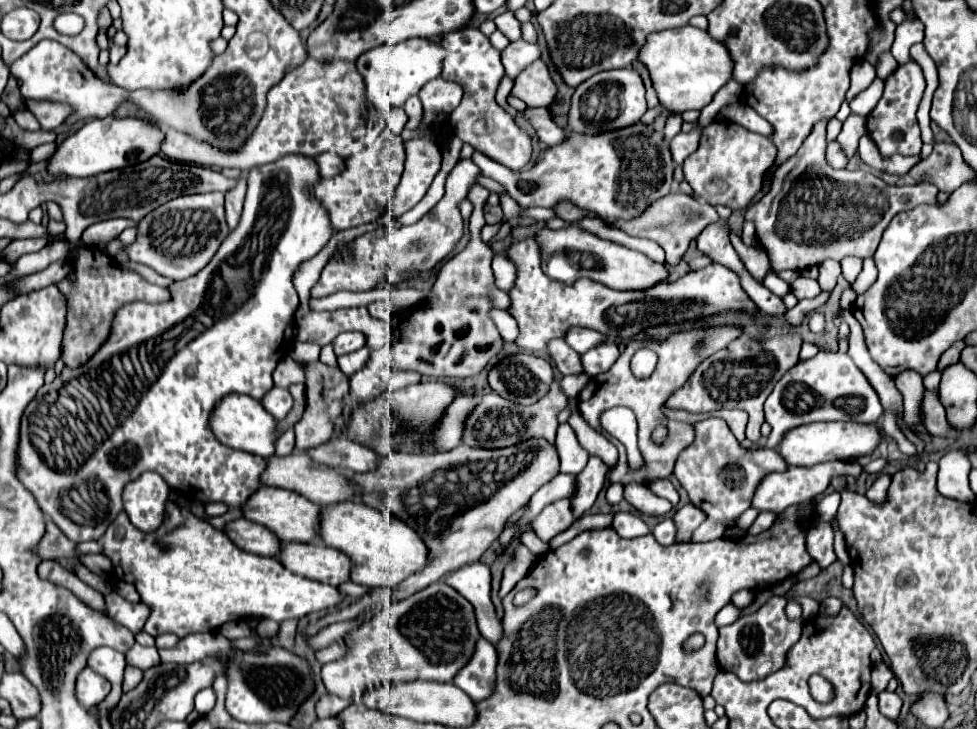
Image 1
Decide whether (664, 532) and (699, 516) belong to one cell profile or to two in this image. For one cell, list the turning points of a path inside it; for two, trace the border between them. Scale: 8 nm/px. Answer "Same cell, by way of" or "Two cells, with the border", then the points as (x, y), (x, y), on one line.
Two cells, with the border (671, 515), (673, 516), (673, 519), (675, 520), (675, 525), (677, 525), (678, 529), (676, 542)

